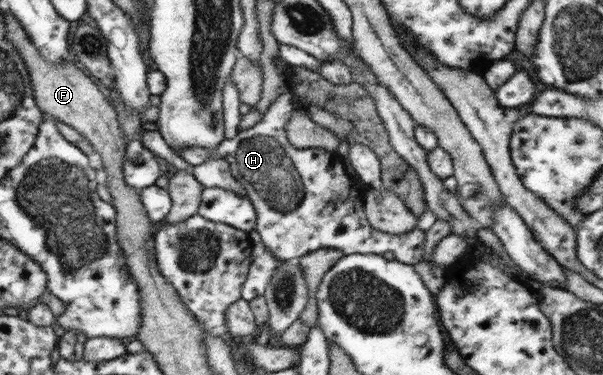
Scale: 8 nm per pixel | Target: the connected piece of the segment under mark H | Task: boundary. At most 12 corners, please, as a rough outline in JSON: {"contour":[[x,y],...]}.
{"contour":[[291,91],[222,142],[178,155],[229,162],[266,250],[391,251],[415,266],[425,232],[371,227],[338,153],[293,147]]}

